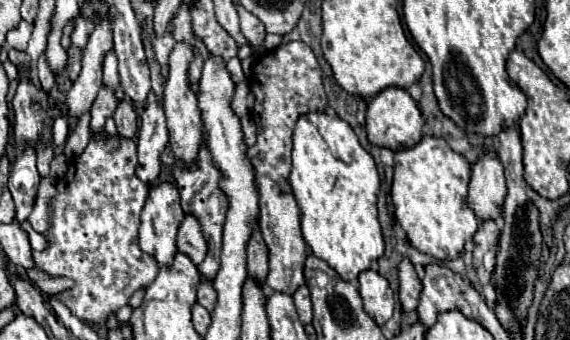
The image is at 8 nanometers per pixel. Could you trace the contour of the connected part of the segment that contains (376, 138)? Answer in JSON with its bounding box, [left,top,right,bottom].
[366,86,424,152]

